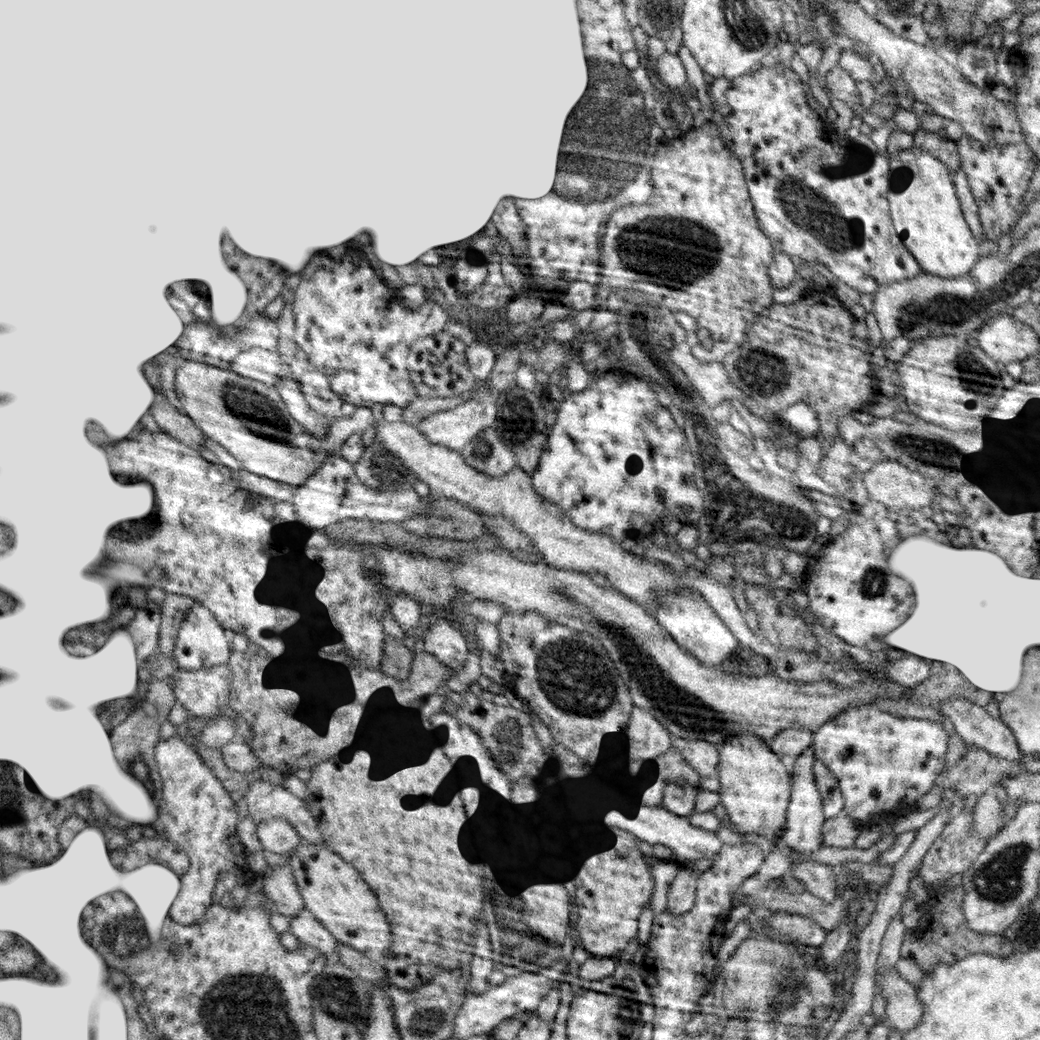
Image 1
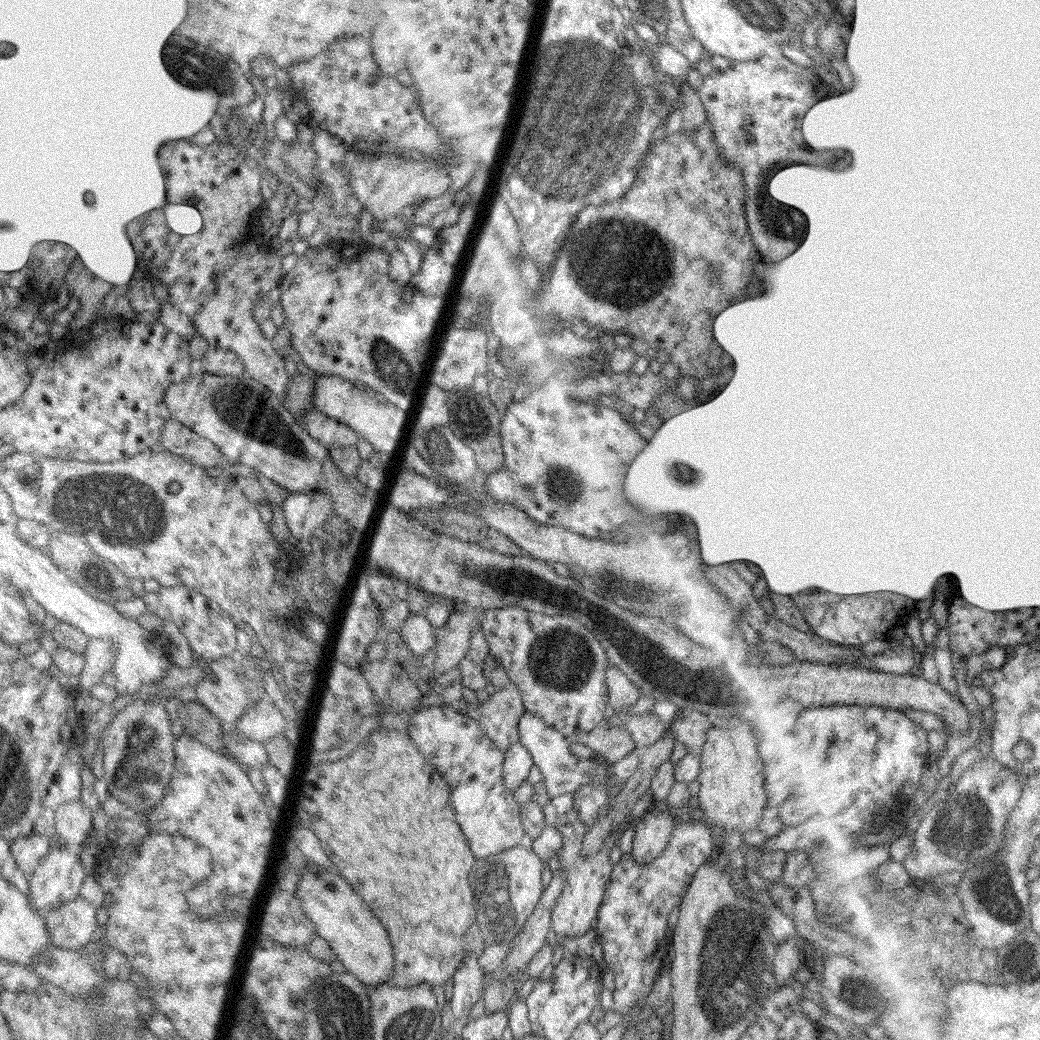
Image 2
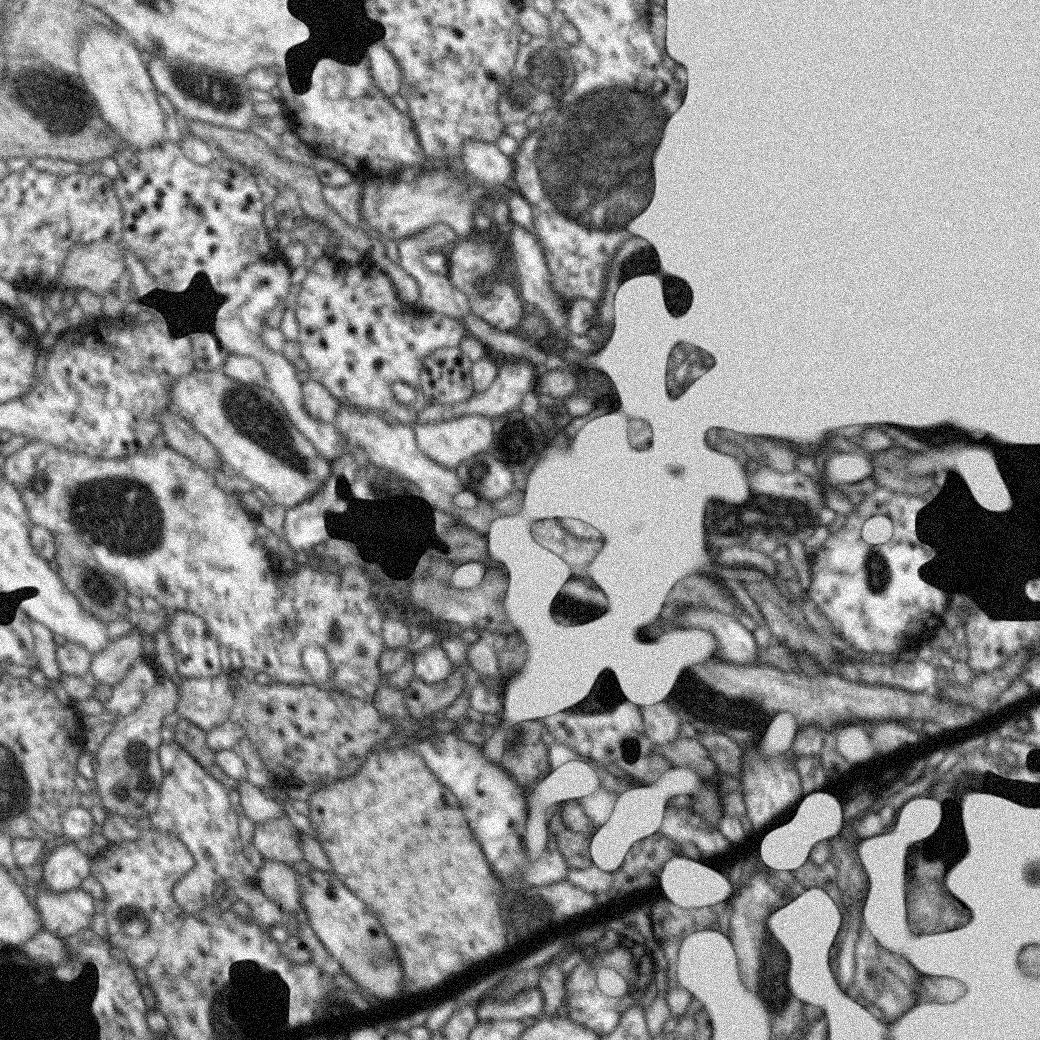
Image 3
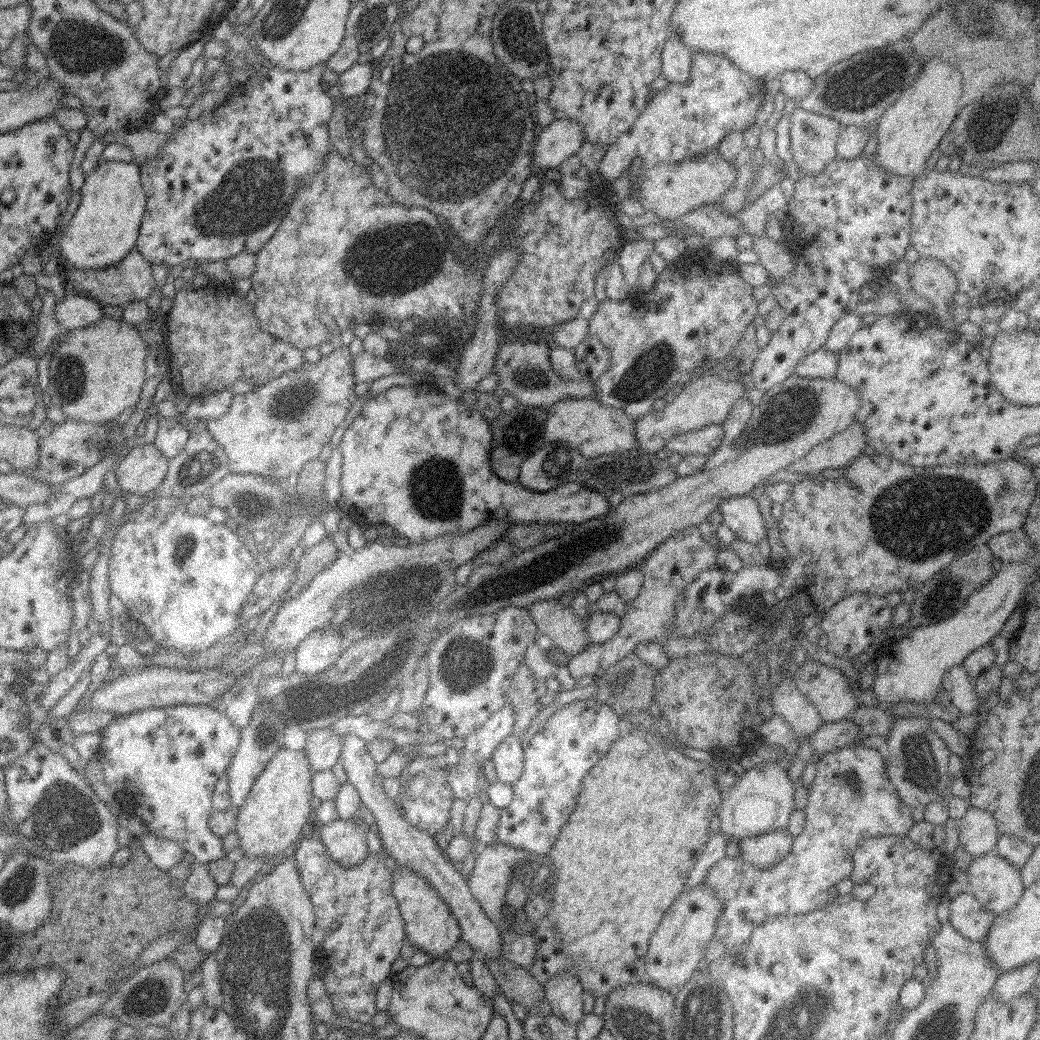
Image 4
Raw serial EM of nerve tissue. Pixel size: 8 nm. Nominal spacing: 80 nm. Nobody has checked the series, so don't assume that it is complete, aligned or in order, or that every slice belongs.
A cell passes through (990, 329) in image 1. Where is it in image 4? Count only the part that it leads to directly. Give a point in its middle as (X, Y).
(73, 313)

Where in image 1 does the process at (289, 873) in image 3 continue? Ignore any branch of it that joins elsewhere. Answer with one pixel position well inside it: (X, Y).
(279, 886)

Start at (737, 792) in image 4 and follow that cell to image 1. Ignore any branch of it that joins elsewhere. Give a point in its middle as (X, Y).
(278, 837)

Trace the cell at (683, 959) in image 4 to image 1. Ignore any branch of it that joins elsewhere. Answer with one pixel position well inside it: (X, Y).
(333, 892)

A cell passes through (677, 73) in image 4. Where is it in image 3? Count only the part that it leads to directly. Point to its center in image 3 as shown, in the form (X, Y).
(384, 68)

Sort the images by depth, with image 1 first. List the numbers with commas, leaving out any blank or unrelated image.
1, 3, 2, 4

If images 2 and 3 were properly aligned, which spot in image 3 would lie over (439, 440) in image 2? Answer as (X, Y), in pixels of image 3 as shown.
(479, 470)

